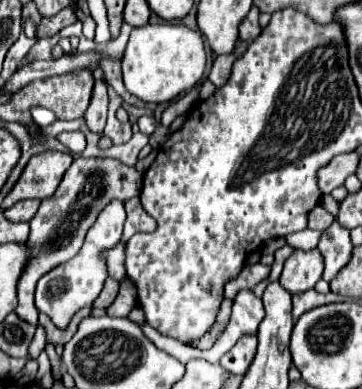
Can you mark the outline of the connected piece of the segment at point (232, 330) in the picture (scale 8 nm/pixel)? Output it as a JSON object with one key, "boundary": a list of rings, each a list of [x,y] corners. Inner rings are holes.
{"boundary":[[[243,289],[235,295],[233,307],[231,307],[231,319],[221,333],[221,337],[215,341],[215,345],[209,351],[201,351],[203,357],[211,363],[219,363],[219,359],[239,341],[241,335],[257,333],[259,323],[265,317],[265,309],[261,303],[261,297],[257,297],[253,291]]]}

